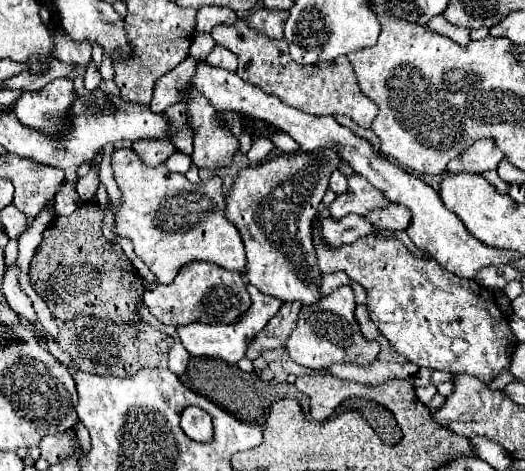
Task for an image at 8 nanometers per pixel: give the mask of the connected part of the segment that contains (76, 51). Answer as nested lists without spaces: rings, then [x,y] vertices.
[[[54,30],[54,56],[66,64],[80,64],[88,68],[92,60],[92,48],[86,42],[72,42],[64,30]]]

